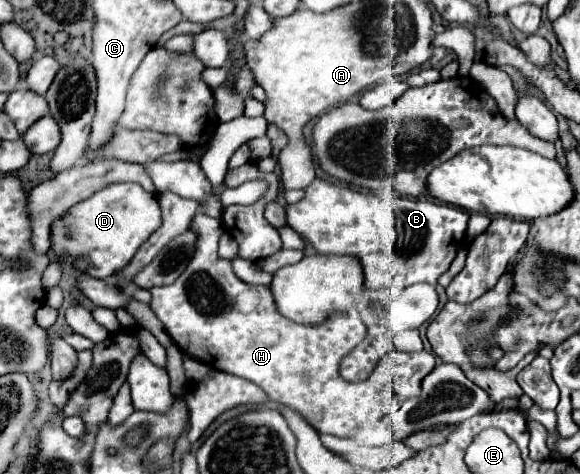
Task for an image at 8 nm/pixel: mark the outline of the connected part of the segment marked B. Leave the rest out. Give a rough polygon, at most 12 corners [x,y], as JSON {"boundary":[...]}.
{"boundary":[[315,179],[287,225],[365,289],[437,285],[469,213]]}

